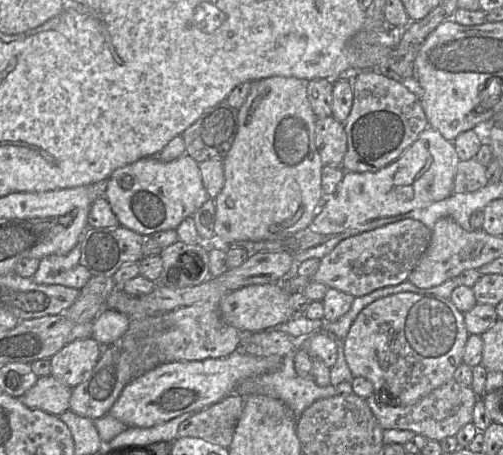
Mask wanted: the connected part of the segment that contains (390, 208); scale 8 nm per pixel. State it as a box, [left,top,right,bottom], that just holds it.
[310,126,460,237]

